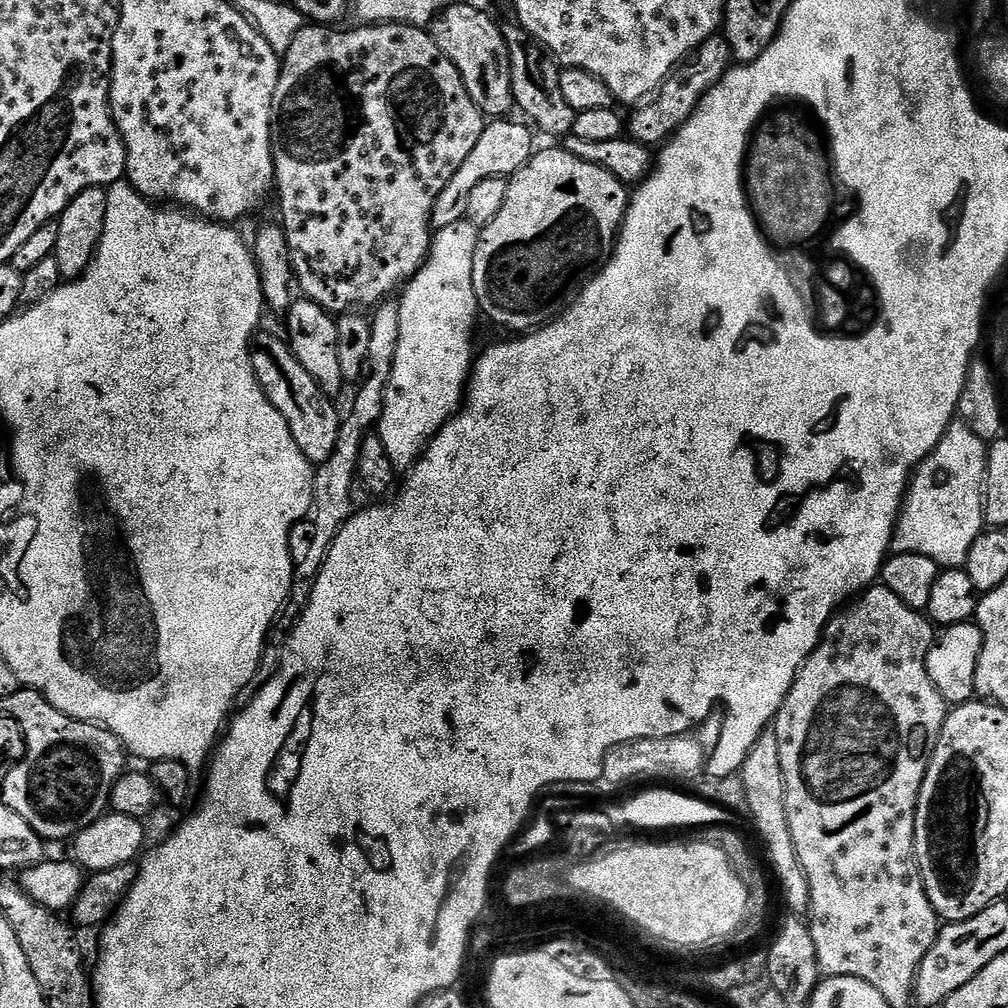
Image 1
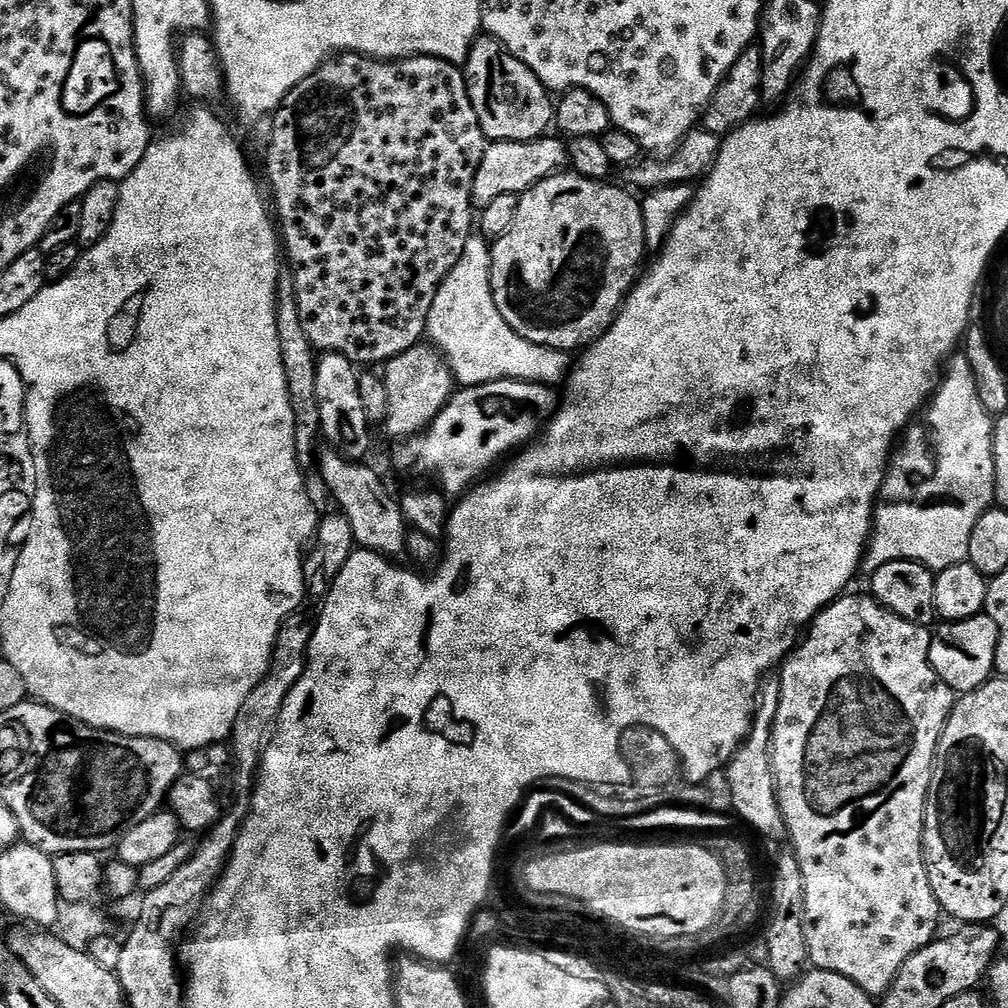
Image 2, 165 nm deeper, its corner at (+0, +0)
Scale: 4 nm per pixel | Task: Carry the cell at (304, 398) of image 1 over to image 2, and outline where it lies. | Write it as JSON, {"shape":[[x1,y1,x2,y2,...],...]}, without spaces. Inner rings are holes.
{"shape":[[324,450,320,456,320,480,328,487,328,492,332,495,332,500,337,504,339,515,350,526,352,539,365,552,377,552,380,556,389,558,400,558,405,555,404,538,406,535,406,521,404,512,395,499,387,500,384,497,384,484,380,481,380,476,372,468,367,468,367,463,355,460,346,460,338,452]]}

